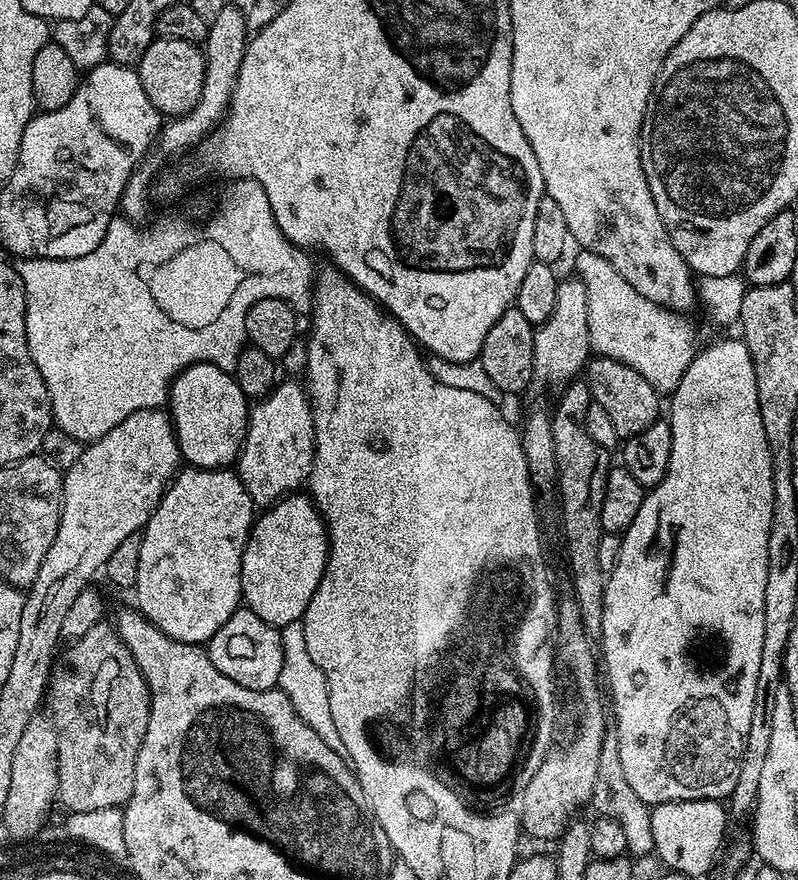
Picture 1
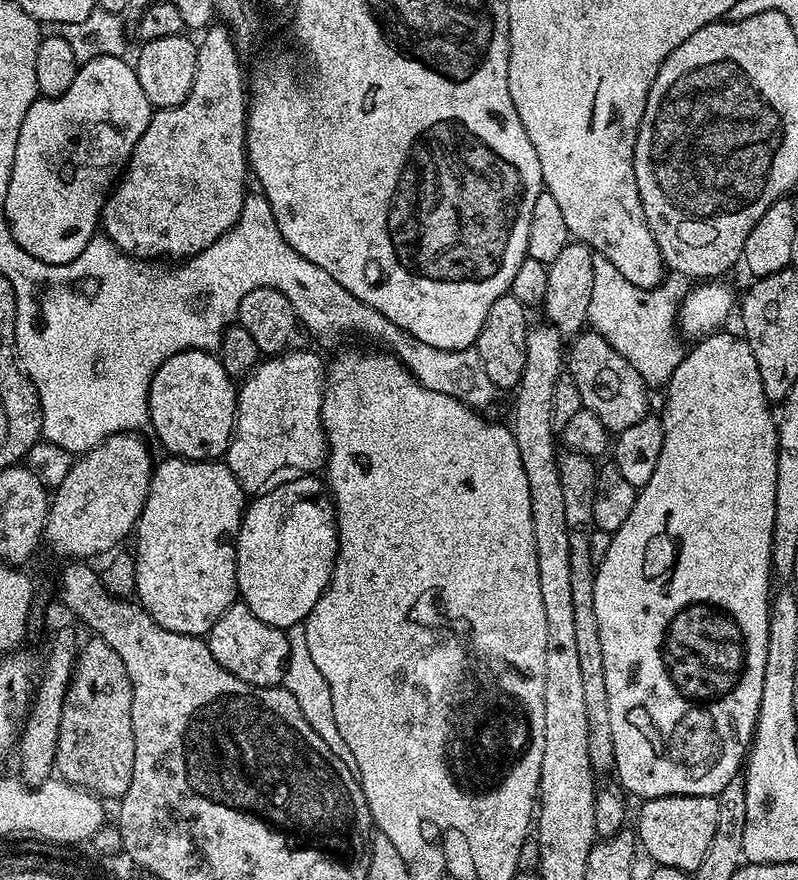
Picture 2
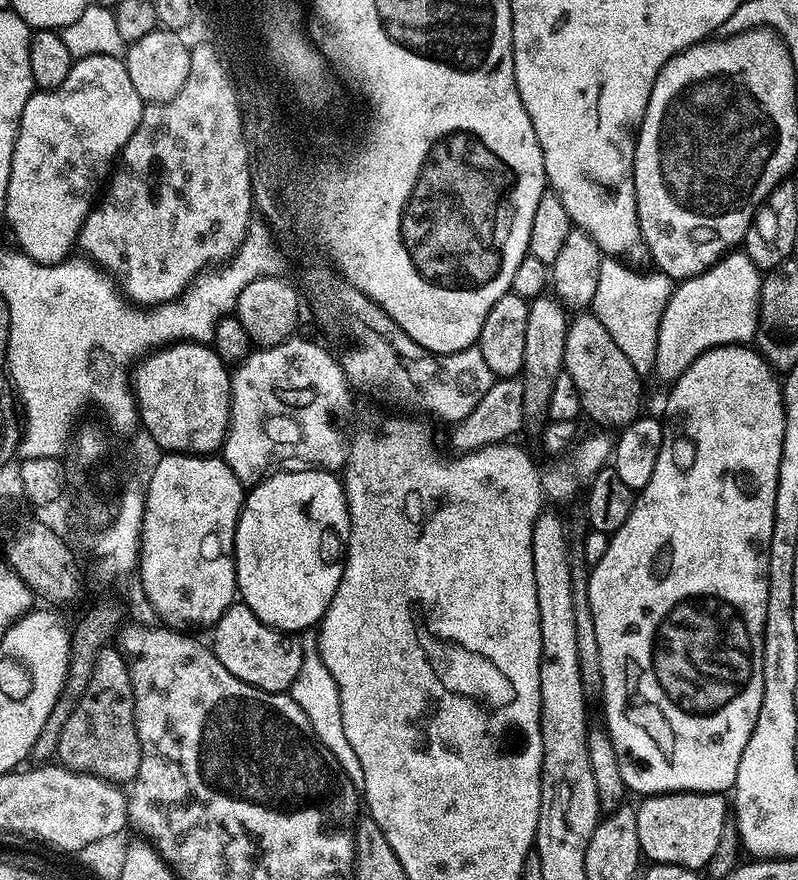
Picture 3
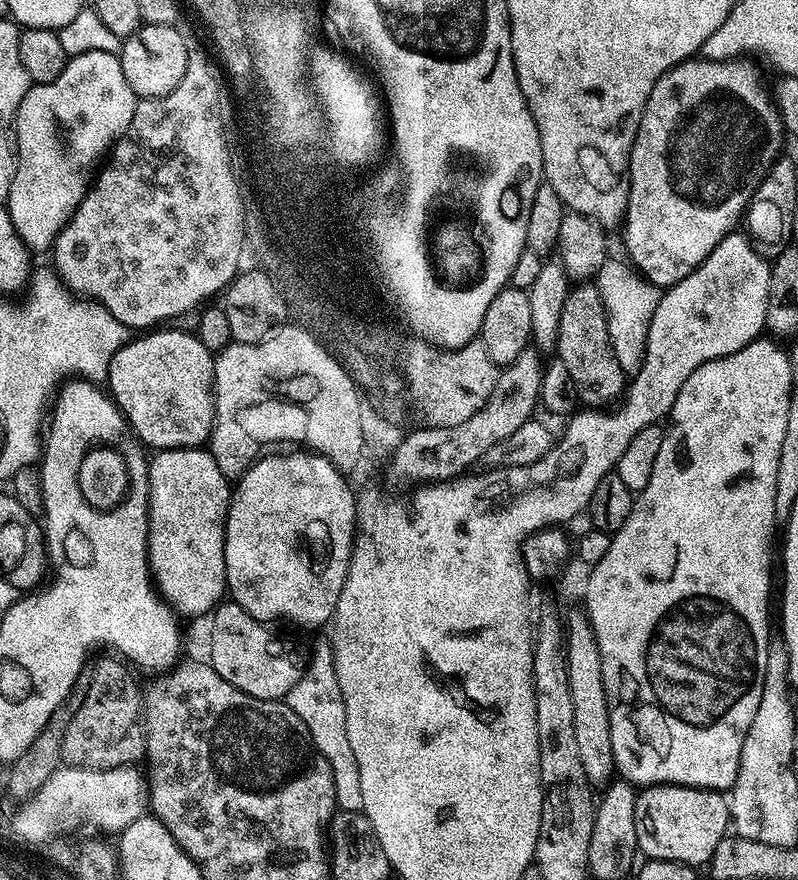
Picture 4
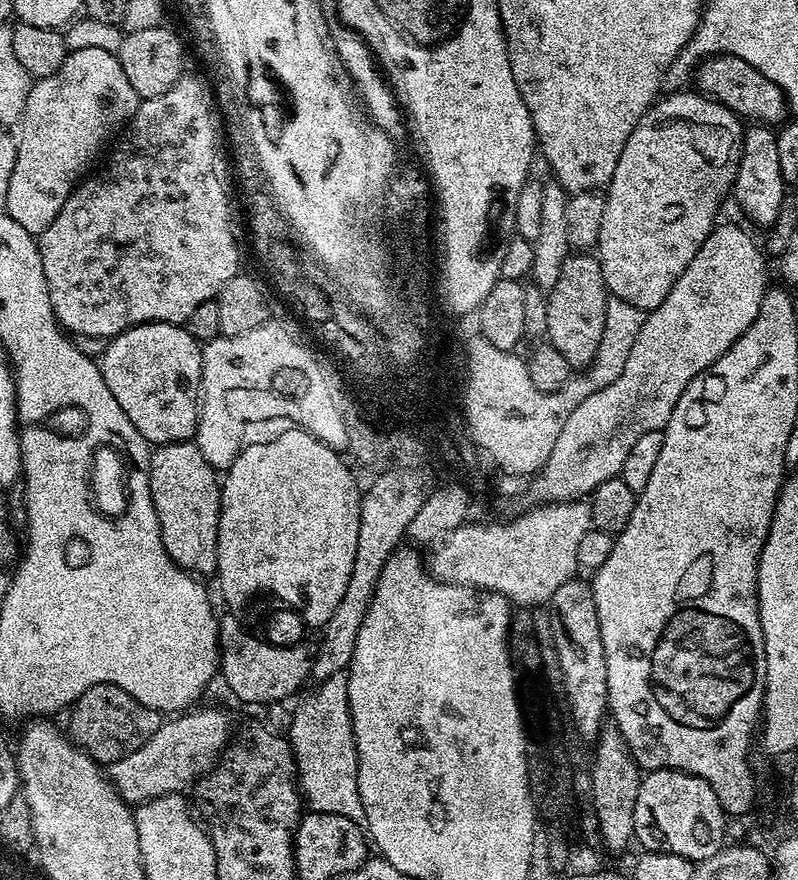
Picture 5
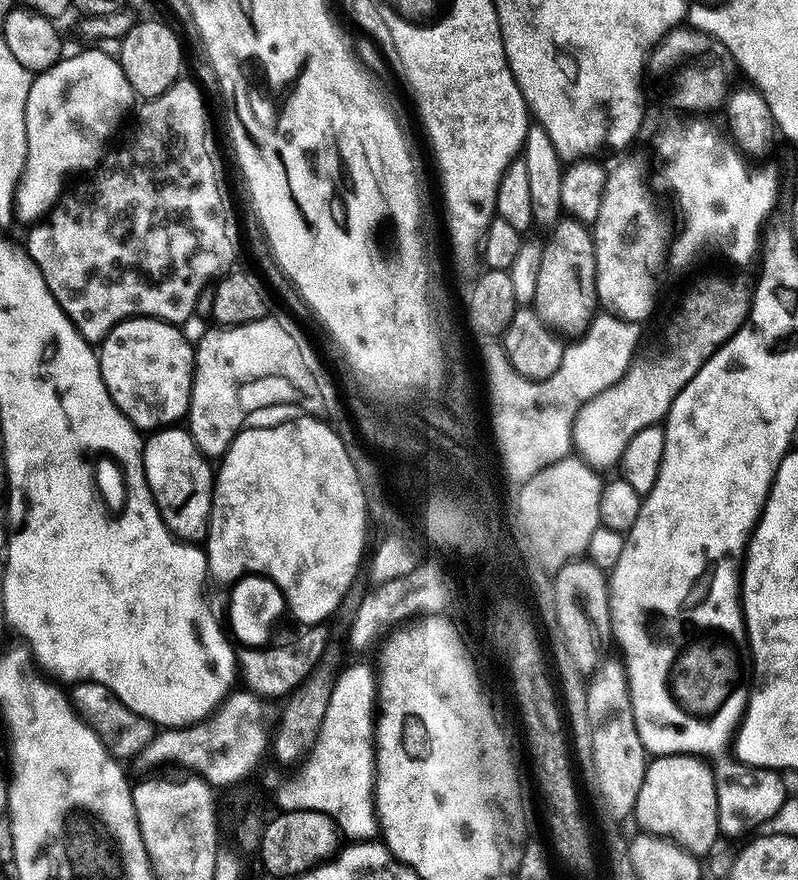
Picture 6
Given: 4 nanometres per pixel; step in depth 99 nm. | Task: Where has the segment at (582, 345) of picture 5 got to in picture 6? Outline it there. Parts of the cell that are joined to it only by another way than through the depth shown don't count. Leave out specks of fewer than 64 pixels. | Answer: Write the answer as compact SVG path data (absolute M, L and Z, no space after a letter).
M561 218L547 236L548 241L542 244L541 265L531 307L553 332L564 338L579 338L598 314L596 247L592 233L579 220Z

